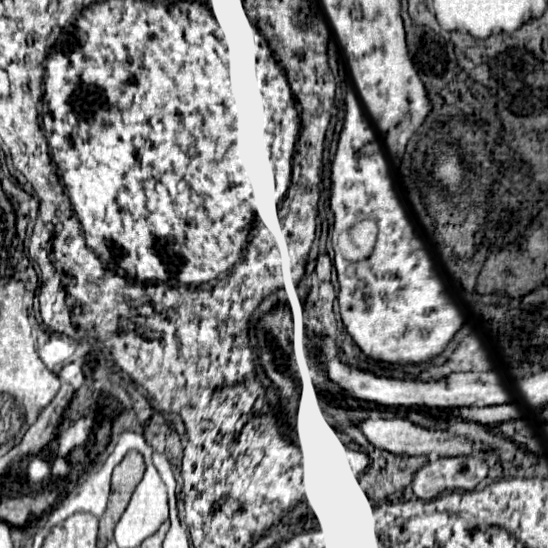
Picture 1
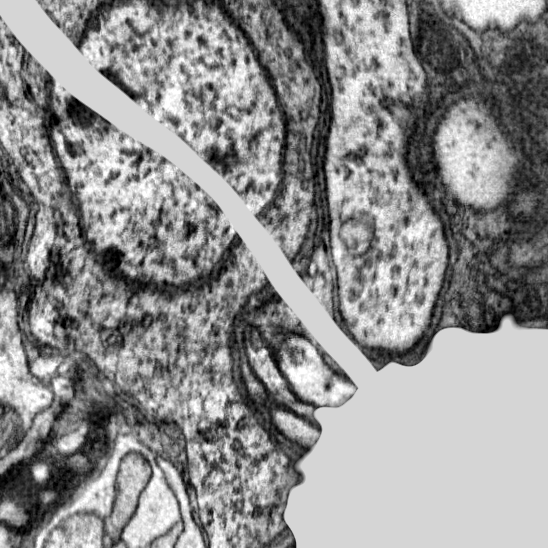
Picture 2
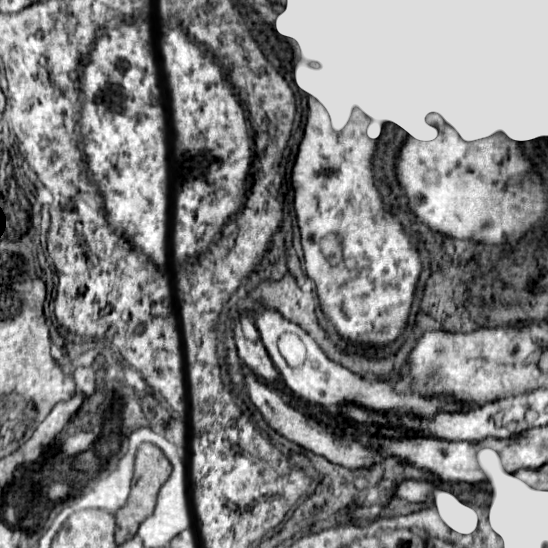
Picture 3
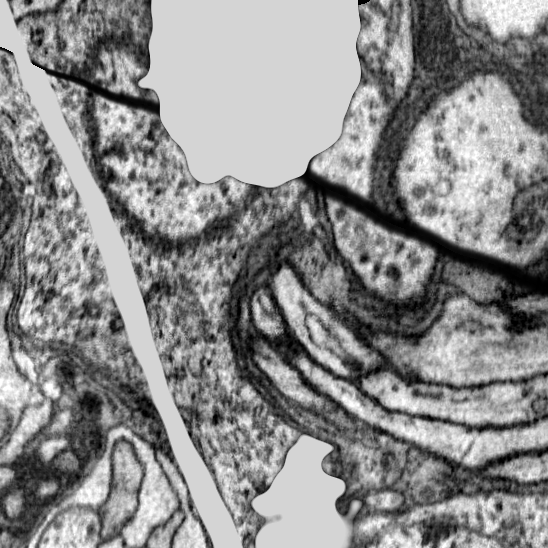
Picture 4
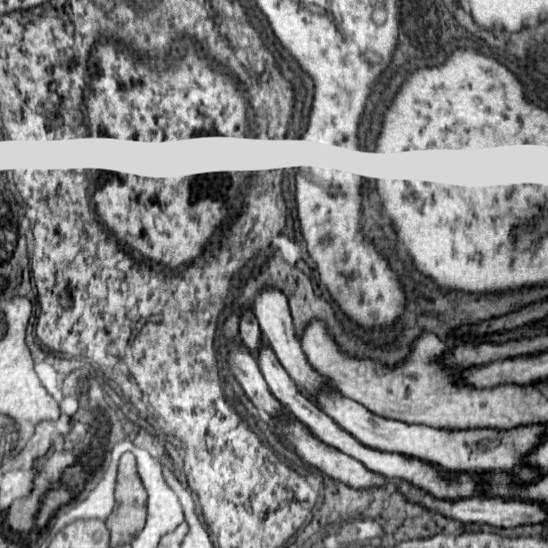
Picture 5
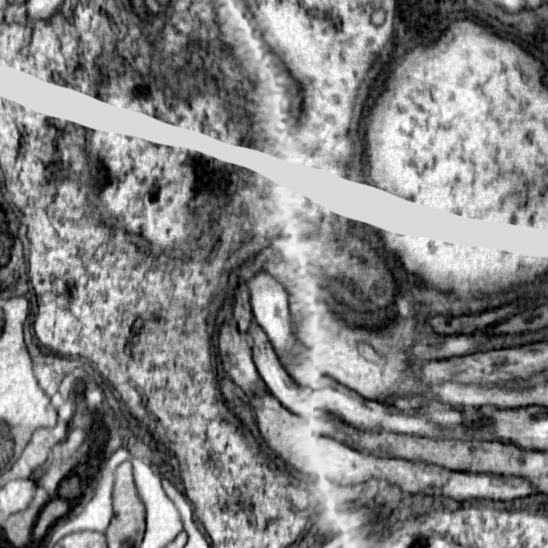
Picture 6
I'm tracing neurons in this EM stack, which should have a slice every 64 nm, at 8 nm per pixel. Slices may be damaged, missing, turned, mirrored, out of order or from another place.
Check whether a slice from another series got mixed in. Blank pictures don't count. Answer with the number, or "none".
none

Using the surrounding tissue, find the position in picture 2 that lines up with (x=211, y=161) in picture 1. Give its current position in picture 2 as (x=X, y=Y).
(x=227, y=153)

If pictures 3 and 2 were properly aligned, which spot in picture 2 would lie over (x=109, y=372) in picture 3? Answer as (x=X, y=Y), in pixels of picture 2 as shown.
(x=85, y=383)

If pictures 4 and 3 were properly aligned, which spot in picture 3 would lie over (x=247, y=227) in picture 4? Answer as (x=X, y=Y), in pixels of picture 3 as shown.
(x=217, y=248)

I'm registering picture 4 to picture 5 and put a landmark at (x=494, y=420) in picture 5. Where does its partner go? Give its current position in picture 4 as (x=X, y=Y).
(x=518, y=375)

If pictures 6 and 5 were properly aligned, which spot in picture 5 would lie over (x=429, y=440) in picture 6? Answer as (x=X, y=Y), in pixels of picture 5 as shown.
(x=433, y=461)

